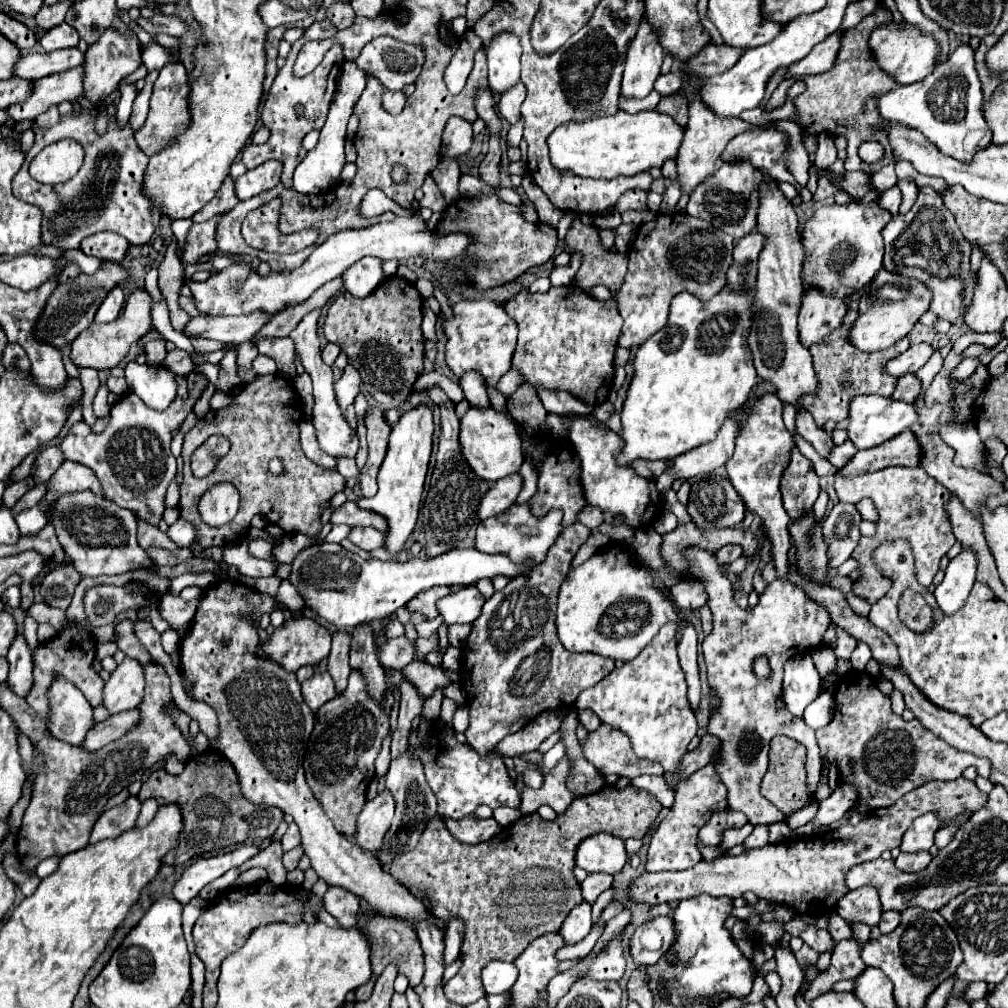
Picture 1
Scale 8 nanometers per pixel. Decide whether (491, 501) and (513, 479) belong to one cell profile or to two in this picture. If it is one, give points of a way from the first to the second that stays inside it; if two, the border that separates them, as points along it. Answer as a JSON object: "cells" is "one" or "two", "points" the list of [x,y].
{"cells":"one","points":[[501,492]]}

